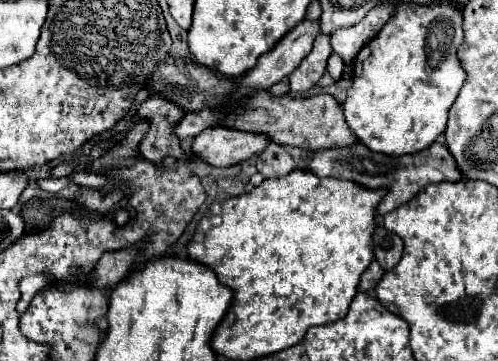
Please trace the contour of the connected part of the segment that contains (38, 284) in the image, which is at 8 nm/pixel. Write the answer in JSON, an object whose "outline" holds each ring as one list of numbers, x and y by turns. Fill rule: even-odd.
{"outline":[[35,275,33,279,23,279,23,281,21,281,23,297,21,297,17,309,23,313,23,311,27,309,27,305,29,305,29,301,31,301,31,297,33,297,37,291,41,291,47,283,49,283,49,277,47,277,47,275]]}

